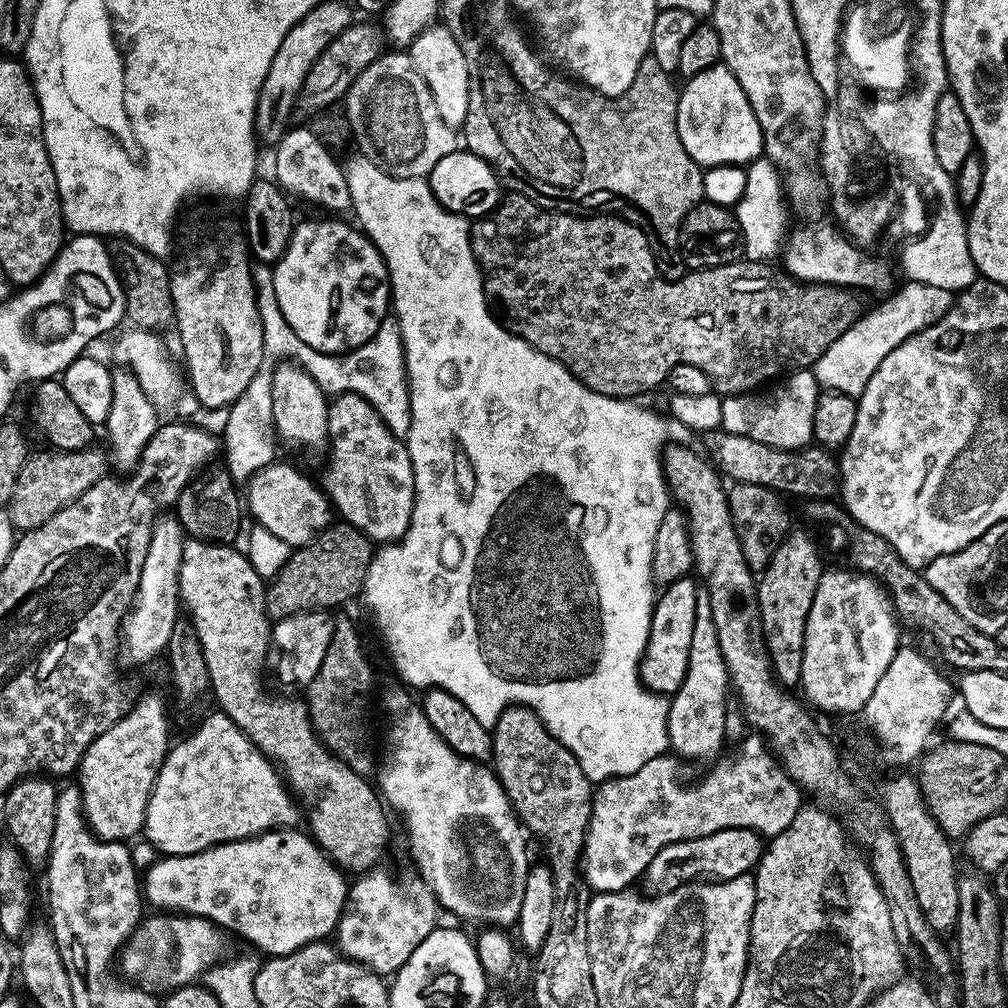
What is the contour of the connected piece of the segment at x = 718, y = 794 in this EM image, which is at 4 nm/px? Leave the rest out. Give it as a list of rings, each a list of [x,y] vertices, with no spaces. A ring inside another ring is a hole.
[[[759,734],[745,735],[744,739],[739,741],[738,747],[740,748],[736,752],[736,757],[733,760],[721,759],[721,764],[713,763],[711,765],[712,772],[708,772],[701,778],[697,784],[683,784],[680,781],[680,768],[677,757],[672,754],[665,754],[662,756],[655,756],[650,758],[650,762],[646,762],[646,766],[642,766],[642,770],[638,770],[634,774],[629,776],[617,776],[610,780],[605,780],[595,789],[592,798],[592,817],[588,823],[588,833],[584,839],[584,850],[582,853],[582,880],[593,893],[597,892],[622,892],[633,887],[632,884],[636,879],[643,877],[648,871],[648,864],[658,854],[658,850],[662,850],[666,846],[670,846],[674,842],[682,842],[683,840],[689,840],[690,838],[698,838],[699,836],[705,836],[706,834],[714,834],[718,830],[726,830],[727,828],[749,828],[755,832],[760,833],[765,838],[771,838],[782,834],[782,830],[786,830],[786,826],[790,826],[790,822],[794,822],[794,818],[799,814],[802,801],[802,789],[795,780],[788,777],[788,773],[780,767],[779,760],[776,759],[771,748],[768,747],[763,736]]]

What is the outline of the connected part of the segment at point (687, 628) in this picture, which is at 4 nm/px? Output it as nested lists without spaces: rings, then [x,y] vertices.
[[[695,579],[675,580],[659,593],[652,609],[648,645],[644,651],[644,659],[640,662],[640,681],[654,693],[674,694],[686,678],[690,658],[690,634],[694,634],[697,591]]]

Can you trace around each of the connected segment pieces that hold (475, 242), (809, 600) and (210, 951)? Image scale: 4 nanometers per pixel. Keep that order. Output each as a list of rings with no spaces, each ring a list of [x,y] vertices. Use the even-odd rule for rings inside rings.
[[[508,194],[501,199],[494,211],[487,216],[479,217],[471,225],[472,253],[476,259],[476,265],[484,277],[484,295],[488,297],[489,305],[494,309],[505,328],[513,332],[515,336],[521,336],[530,346],[534,346],[542,354],[554,358],[558,363],[564,364],[578,382],[582,382],[590,390],[607,396],[621,398],[640,398],[643,392],[652,392],[659,384],[667,381],[670,370],[674,366],[689,364],[698,366],[702,374],[710,378],[713,389],[721,397],[755,393],[763,389],[767,380],[775,376],[783,377],[785,374],[811,369],[816,359],[824,353],[826,346],[837,338],[842,338],[846,330],[854,322],[858,322],[862,315],[860,300],[851,288],[838,288],[834,284],[806,284],[789,276],[787,271],[779,267],[771,268],[768,262],[741,258],[732,264],[723,264],[717,268],[701,268],[699,270],[685,271],[680,280],[667,280],[661,274],[656,265],[656,256],[652,252],[650,242],[646,234],[636,224],[624,220],[620,216],[611,214],[573,214],[571,212],[551,212],[525,196]]]
[[[789,531],[787,538],[778,546],[774,558],[770,558],[764,571],[759,573],[756,585],[772,673],[788,690],[795,689],[800,683],[802,654],[806,646],[806,618],[810,614],[810,606],[814,606],[814,594],[822,575],[822,552],[813,533],[808,532]]]
[[[185,914],[154,915],[158,916],[141,919],[118,957],[118,968],[124,971],[125,981],[145,990],[175,990],[199,981],[199,976],[201,979],[225,959],[225,933],[211,921]]]

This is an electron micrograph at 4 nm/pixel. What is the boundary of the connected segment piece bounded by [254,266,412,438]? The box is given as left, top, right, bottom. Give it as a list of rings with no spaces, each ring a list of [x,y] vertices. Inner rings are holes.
[[[260,266],[255,269],[256,301],[262,318],[262,330],[264,331],[264,355],[272,362],[292,361],[306,369],[318,382],[318,386],[329,397],[335,398],[344,395],[345,392],[353,392],[355,396],[361,396],[384,419],[384,425],[392,432],[392,435],[401,438],[407,437],[410,430],[410,392],[408,391],[408,375],[404,369],[404,343],[400,327],[395,319],[386,318],[382,326],[374,334],[372,340],[367,340],[360,348],[353,352],[343,354],[329,354],[316,352],[310,346],[306,346],[290,330],[278,302],[274,298],[274,286],[272,285],[272,268]]]

